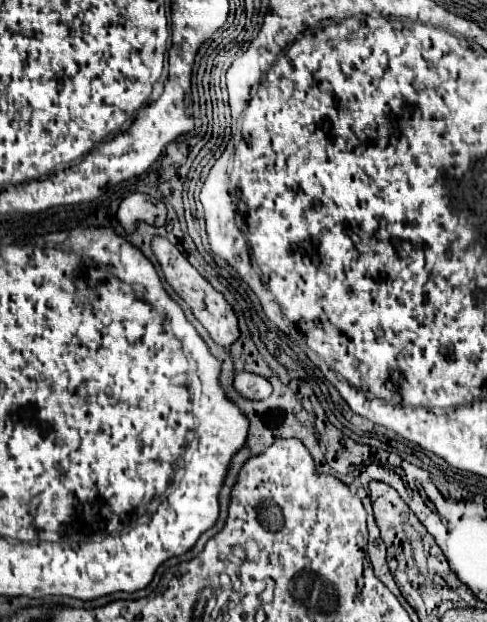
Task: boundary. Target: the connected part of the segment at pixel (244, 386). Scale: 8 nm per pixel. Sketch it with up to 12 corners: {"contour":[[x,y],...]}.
{"contour":[[241,372],[235,388],[249,400],[269,398],[267,378]]}

